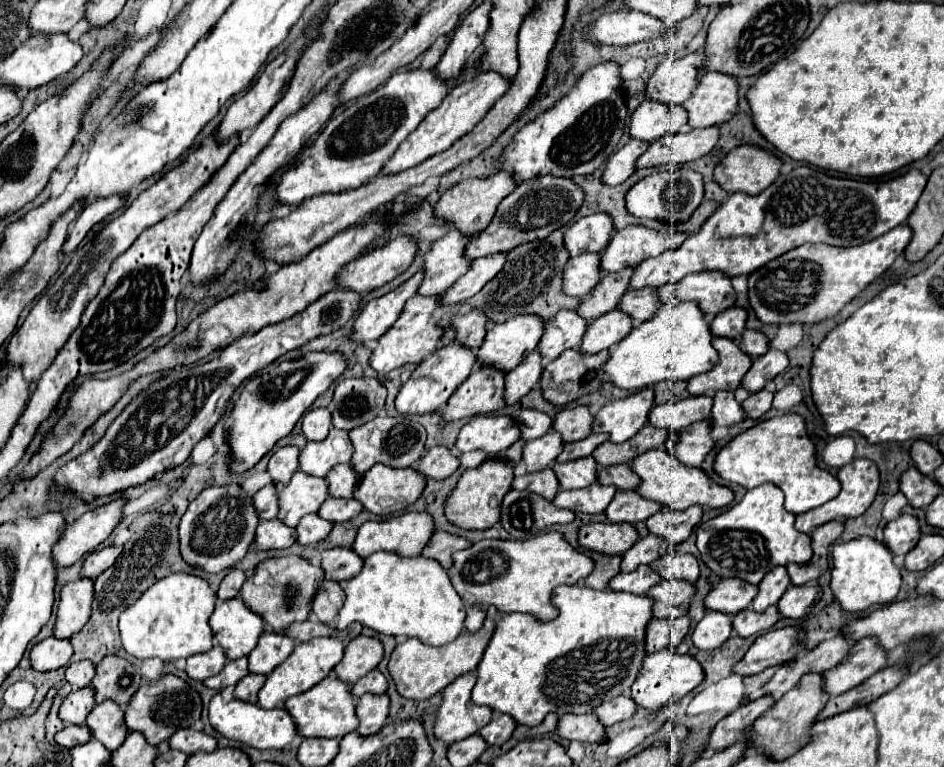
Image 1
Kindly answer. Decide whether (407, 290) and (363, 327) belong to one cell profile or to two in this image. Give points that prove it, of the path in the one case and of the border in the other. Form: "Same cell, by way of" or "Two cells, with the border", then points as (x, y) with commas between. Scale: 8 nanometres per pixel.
Same cell, by way of (368, 334)

